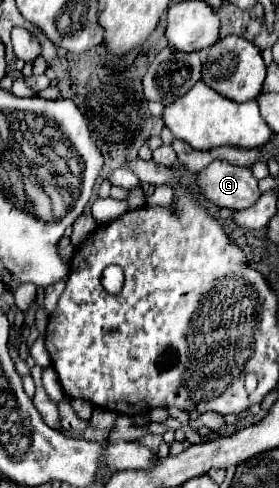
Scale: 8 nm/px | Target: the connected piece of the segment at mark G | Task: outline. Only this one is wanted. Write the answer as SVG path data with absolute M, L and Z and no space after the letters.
M216 159L202 169L196 183L204 199L236 211L252 207L262 195L250 167L232 165L224 159Z

